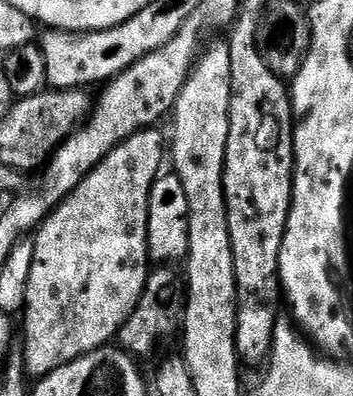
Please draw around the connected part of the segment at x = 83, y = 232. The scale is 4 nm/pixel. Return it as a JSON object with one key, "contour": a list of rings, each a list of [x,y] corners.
{"contour":[[[156,128],[140,130],[115,146],[35,231],[34,265],[30,267],[30,284],[26,284],[22,311],[22,366],[29,379],[44,378],[75,358],[109,345],[134,312],[150,273],[148,201],[153,182],[166,166],[166,138],[158,131]]]}

